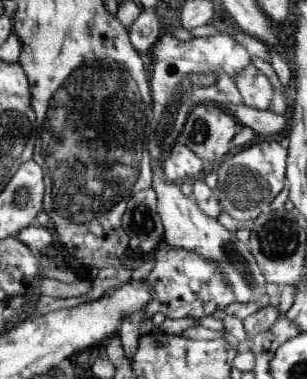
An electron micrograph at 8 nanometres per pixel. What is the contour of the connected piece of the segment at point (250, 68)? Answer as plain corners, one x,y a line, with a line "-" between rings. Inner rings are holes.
251,63
236,76
236,89
247,107
267,110
273,98
273,87
269,79

